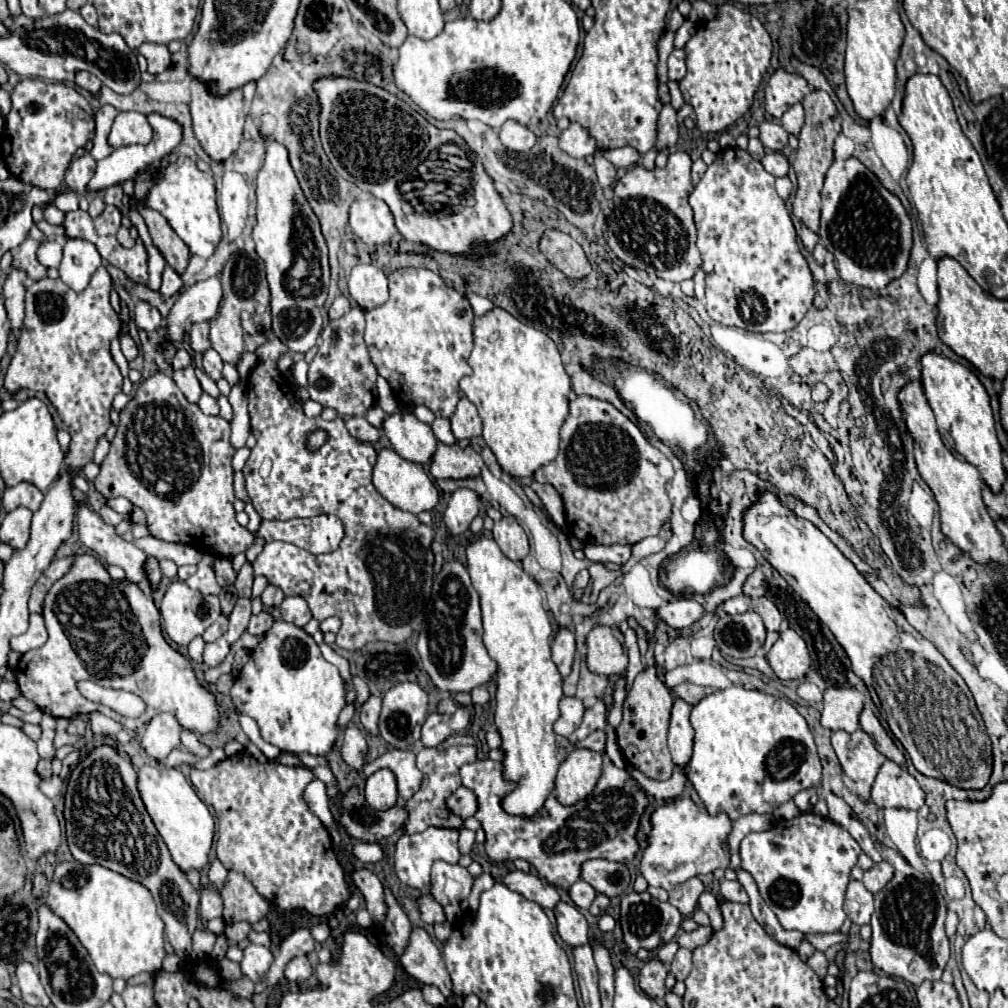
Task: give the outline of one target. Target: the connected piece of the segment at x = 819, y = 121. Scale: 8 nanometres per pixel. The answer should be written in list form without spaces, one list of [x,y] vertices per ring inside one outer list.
[[[810,91],[810,95],[804,97],[802,105],[806,111],[806,123],[798,133],[798,149],[796,149],[796,159],[794,159],[794,171],[798,177],[798,191],[796,191],[792,211],[804,225],[808,225],[812,231],[818,231],[820,191],[822,191],[822,183],[824,183],[824,171],[834,161],[832,143],[834,143],[836,135],[840,133],[842,121],[840,121],[840,115],[838,115],[830,95],[824,91]]]

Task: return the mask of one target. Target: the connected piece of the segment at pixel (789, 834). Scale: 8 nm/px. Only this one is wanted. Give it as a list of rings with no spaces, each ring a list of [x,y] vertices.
[[[800,813],[800,815],[796,815],[794,819],[790,819],[790,821],[778,821],[772,829],[768,829],[768,831],[760,831],[760,833],[750,833],[750,835],[746,835],[744,839],[742,839],[742,843],[740,843],[740,857],[742,857],[742,869],[744,871],[748,871],[752,877],[754,877],[754,881],[756,881],[756,885],[758,885],[758,891],[760,891],[760,895],[762,895],[762,899],[766,901],[766,905],[776,913],[776,917],[780,919],[780,925],[784,927],[784,929],[796,929],[796,931],[802,931],[802,933],[836,933],[836,931],[840,931],[840,927],[842,927],[842,923],[844,923],[844,919],[846,919],[846,913],[844,913],[844,893],[846,893],[846,887],[848,887],[848,881],[850,881],[850,871],[852,871],[852,867],[858,863],[858,855],[862,853],[862,849],[860,849],[860,845],[840,827],[840,825],[836,825],[836,823],[832,823],[830,819],[826,819],[826,817],[820,817],[820,815],[814,815],[814,813]]]

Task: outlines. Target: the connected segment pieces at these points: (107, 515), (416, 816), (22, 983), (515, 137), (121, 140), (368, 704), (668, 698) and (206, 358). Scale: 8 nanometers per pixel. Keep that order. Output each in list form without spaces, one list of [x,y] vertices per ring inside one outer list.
[[[102,505],[100,515],[102,515],[102,519],[104,519],[108,525],[118,525],[120,521],[124,521],[124,515],[116,513],[116,511],[114,511],[112,507],[108,507],[108,505]]]
[[[458,733],[450,735],[438,747],[424,747],[416,755],[416,763],[424,775],[424,781],[422,781],[420,791],[406,803],[406,809],[408,809],[408,823],[404,827],[406,835],[420,833],[432,825],[434,827],[448,827],[448,829],[462,829],[464,827],[464,819],[454,815],[446,807],[446,799],[456,791],[456,787],[462,785],[460,773],[458,773],[460,767],[466,763],[474,763],[474,761],[476,761],[476,741],[470,735],[458,735]]]
[[[18,961],[16,963],[16,971],[14,971],[14,979],[22,991],[22,999],[28,1005],[44,1005],[50,1007],[50,999],[40,983],[40,977],[36,973],[36,969],[32,967],[32,963],[28,961]]]
[[[504,123],[504,127],[500,129],[500,141],[504,143],[504,147],[508,147],[510,151],[516,153],[526,153],[534,147],[536,143],[536,135],[528,129],[528,127],[520,127],[520,123]]]
[[[136,111],[118,113],[108,135],[110,147],[124,147],[134,143],[144,145],[144,143],[150,143],[150,139],[152,139],[152,127],[148,127],[146,117]]]
[[[370,695],[360,707],[360,721],[364,729],[370,733],[378,733],[378,727],[376,727],[378,717],[380,717],[380,697]]]
[[[646,667],[632,683],[630,691],[626,693],[624,701],[624,717],[622,723],[616,727],[616,739],[620,745],[620,751],[628,765],[636,767],[650,779],[670,779],[674,765],[670,759],[670,751],[666,745],[668,737],[668,725],[670,725],[670,711],[674,705],[674,697],[670,689],[658,679],[656,667]]]
[[[208,349],[202,353],[202,365],[204,365],[204,371],[210,379],[216,381],[222,377],[222,359],[214,349]]]

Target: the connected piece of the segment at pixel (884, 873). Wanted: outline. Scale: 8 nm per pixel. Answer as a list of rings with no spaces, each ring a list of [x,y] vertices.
[[[882,861],[882,863],[876,863],[870,871],[864,873],[862,883],[870,893],[878,893],[892,879],[892,875],[894,875],[894,867],[890,863]]]

